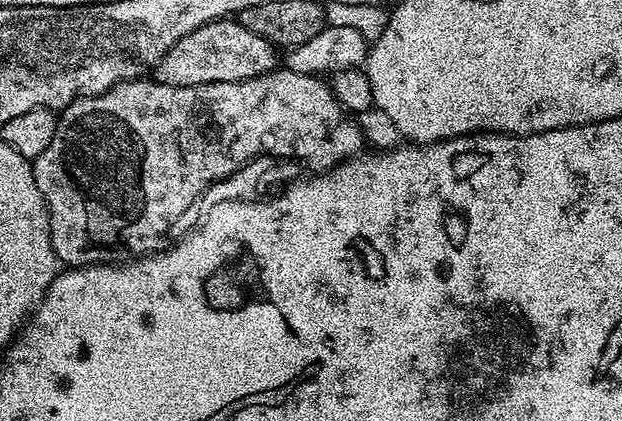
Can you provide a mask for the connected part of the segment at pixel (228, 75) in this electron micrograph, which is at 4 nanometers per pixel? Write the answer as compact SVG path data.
M231 17L220 18L217 22L202 24L202 28L194 28L194 32L182 36L182 40L178 40L178 44L174 44L174 48L170 48L170 52L166 52L166 56L162 56L162 60L154 68L154 78L155 81L171 86L241 82L242 80L250 80L254 76L272 73L278 66L276 54L278 54L277 47L262 36L250 32L250 28L243 26L240 21L233 20Z

